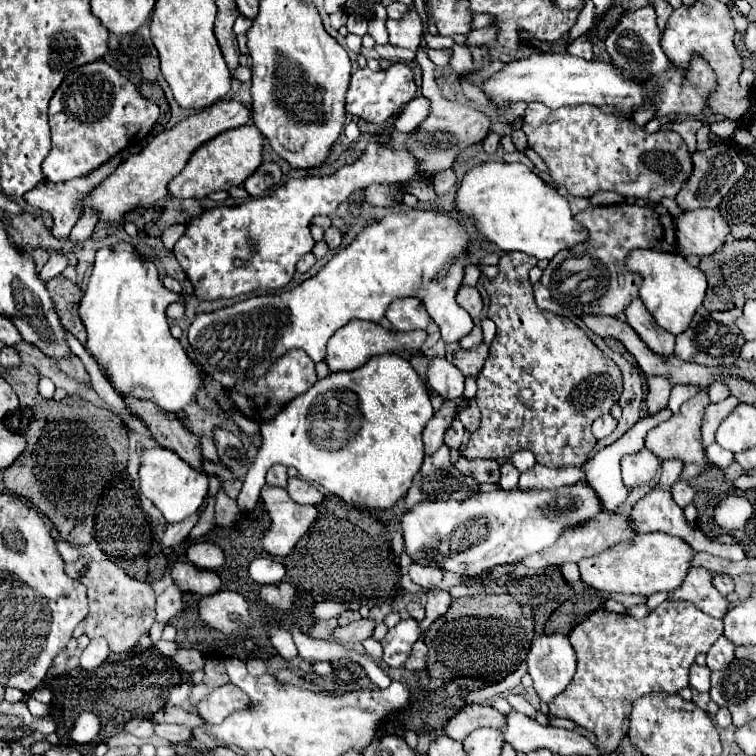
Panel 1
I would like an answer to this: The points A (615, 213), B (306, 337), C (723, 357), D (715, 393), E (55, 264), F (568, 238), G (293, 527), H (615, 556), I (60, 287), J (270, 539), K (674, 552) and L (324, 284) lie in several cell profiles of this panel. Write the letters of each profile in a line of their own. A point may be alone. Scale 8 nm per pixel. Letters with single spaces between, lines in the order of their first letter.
A
B L
C
D
E
F
G J
H K
I

